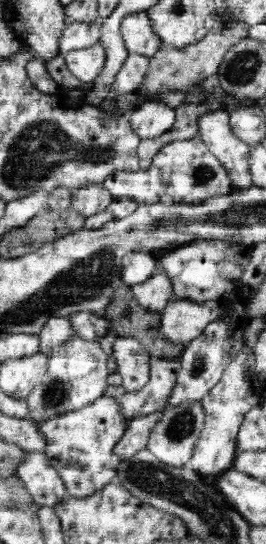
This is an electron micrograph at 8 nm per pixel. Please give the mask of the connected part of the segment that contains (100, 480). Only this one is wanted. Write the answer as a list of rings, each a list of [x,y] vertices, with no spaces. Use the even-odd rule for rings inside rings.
[[[104,397],[79,411],[38,421],[38,436],[44,442],[41,453],[50,467],[58,472],[66,493],[87,496],[114,479],[114,465],[117,462],[114,451],[125,433],[127,423],[118,415],[116,404]]]

